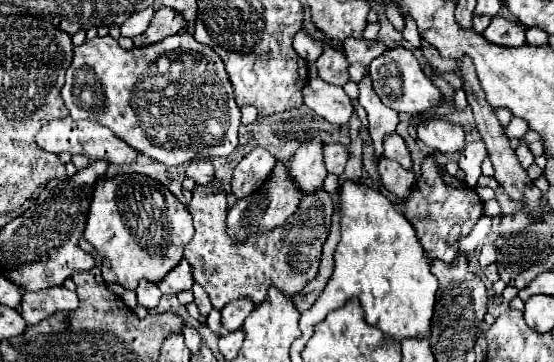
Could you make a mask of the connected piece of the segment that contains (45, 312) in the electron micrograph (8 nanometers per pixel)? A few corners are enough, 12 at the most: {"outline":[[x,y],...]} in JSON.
{"outline":[[64,287],[24,293],[20,313],[36,325],[58,311],[78,309]]}

